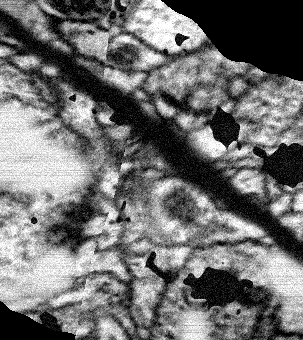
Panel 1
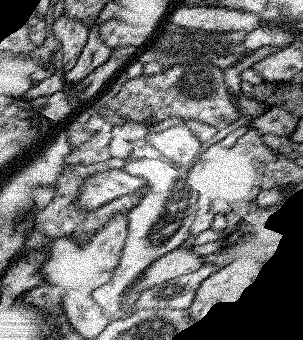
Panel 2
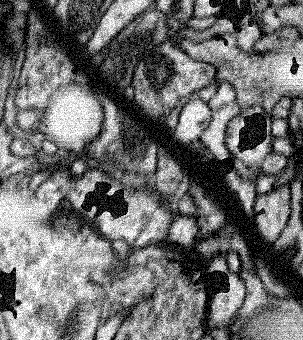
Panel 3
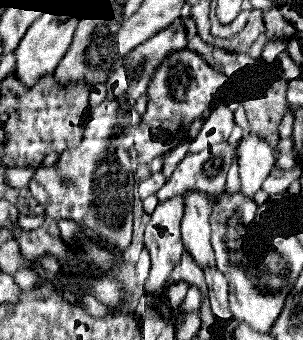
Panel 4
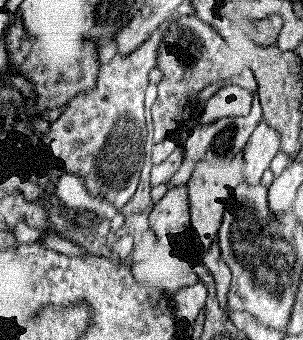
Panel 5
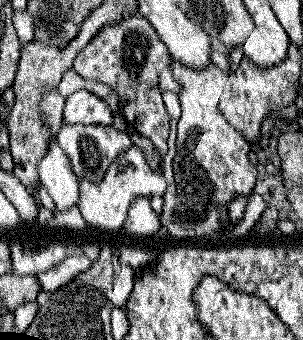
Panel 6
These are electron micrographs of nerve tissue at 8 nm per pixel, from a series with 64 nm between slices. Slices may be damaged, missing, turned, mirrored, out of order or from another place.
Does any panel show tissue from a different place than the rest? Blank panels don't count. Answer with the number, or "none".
none

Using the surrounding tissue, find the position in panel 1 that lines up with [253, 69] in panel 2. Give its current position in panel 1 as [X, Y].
[300, 205]

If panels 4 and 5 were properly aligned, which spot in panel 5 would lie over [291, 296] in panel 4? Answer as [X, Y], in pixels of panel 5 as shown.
[296, 285]

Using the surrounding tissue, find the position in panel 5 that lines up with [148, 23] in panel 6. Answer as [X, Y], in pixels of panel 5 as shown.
[170, 15]

